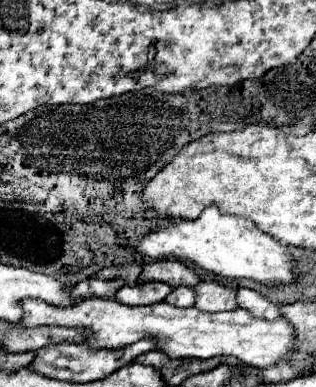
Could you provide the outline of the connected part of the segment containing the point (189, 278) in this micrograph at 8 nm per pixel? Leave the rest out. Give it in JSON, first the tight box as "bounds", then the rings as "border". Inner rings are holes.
{"bounds":[139,259,199,287],"border":[[[165,259],[151,265],[143,265],[139,283],[147,283],[147,281],[161,281],[161,283],[167,283],[169,287],[177,287],[177,285],[195,287],[199,283],[193,271],[185,263],[175,261],[175,259]]]}

